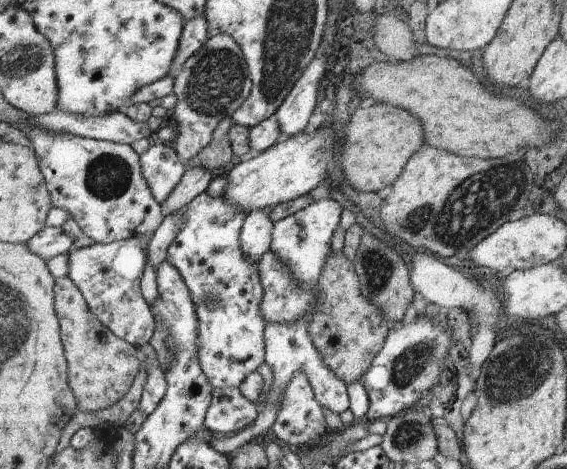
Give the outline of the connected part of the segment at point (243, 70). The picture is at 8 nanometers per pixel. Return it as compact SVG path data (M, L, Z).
M230 33L211 37L178 71L174 94L177 104L169 113L169 120L178 123L179 134L172 144L185 162L194 159L211 144L215 129L226 117L233 117L251 95L253 79L241 44Z

